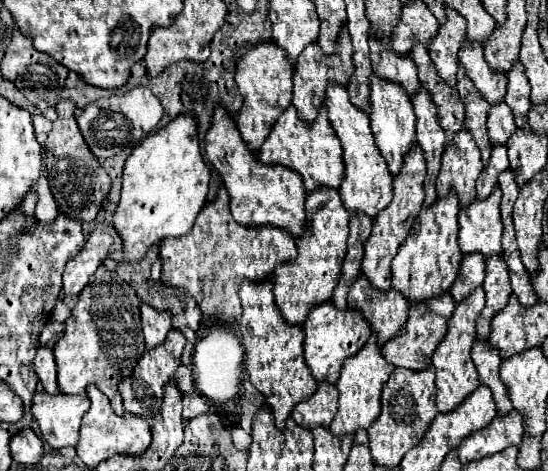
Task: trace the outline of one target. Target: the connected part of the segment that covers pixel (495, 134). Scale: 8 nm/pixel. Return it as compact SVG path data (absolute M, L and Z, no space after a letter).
M507 103L491 107L489 119L487 119L487 129L489 129L491 145L507 145L509 137L515 131L513 115L509 113L509 105Z

